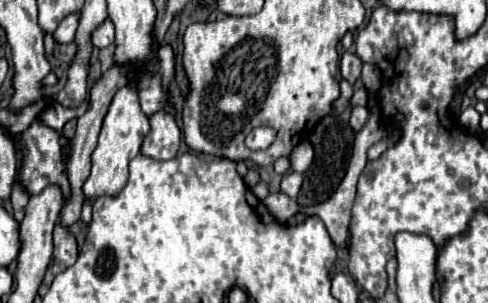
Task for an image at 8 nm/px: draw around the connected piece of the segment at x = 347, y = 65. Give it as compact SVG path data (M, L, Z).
M344 52L344 56L340 58L340 74L342 74L342 78L346 78L350 84L354 84L360 78L362 64L364 62L356 54Z

